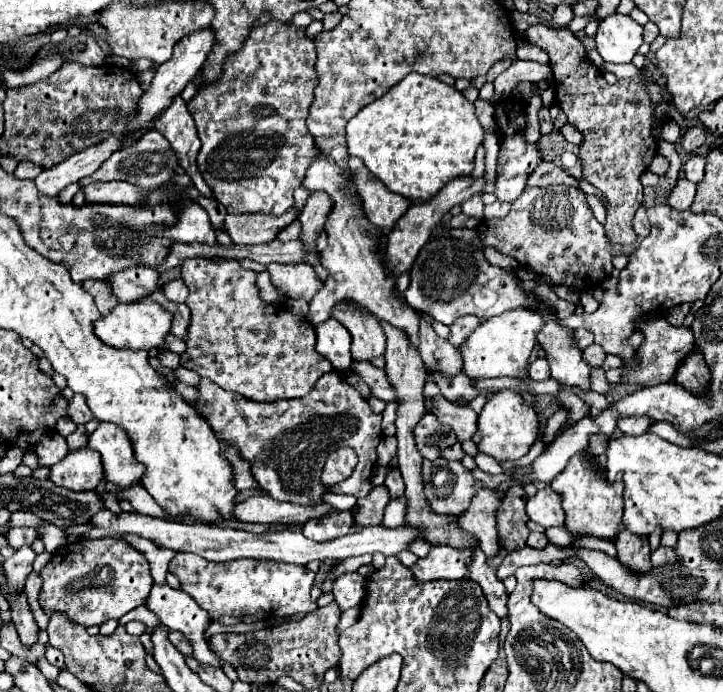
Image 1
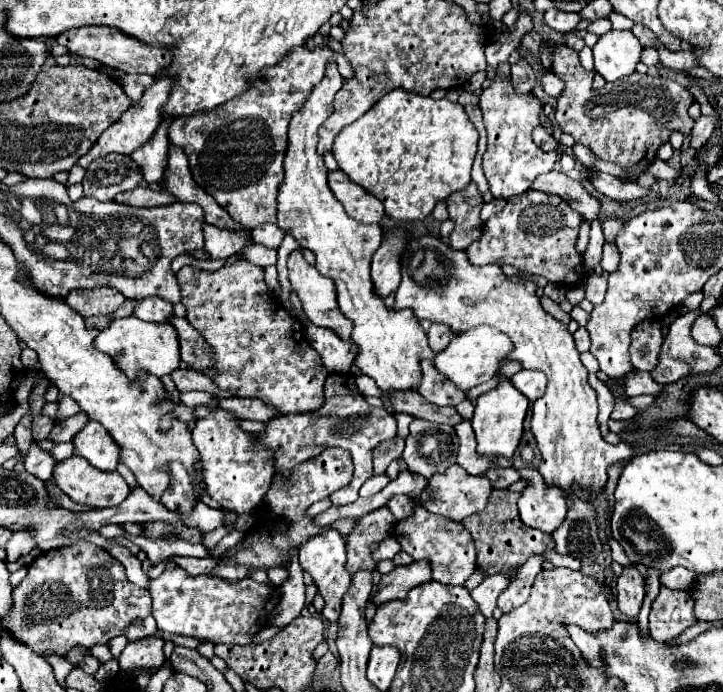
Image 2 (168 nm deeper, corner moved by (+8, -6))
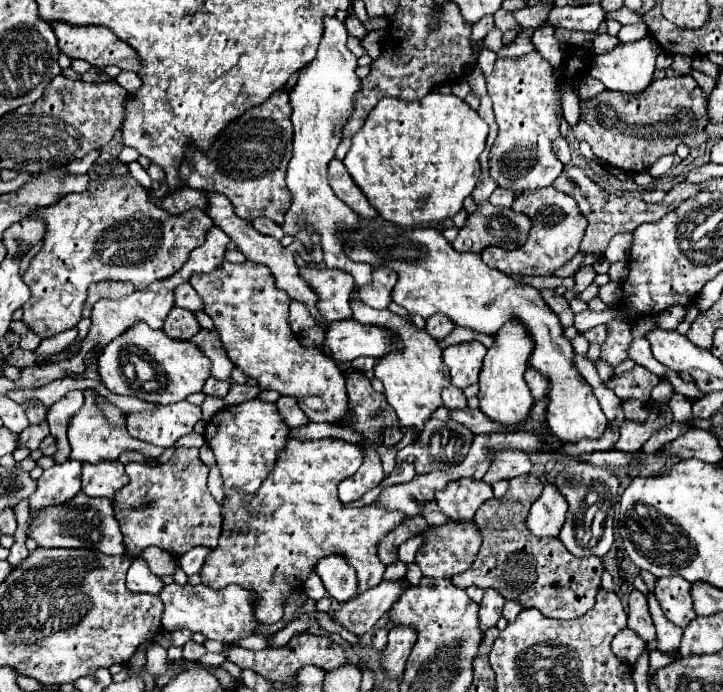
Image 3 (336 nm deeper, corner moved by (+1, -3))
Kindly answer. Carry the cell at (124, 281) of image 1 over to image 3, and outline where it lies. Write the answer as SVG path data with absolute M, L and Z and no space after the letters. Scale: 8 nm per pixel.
M173 307L169 317L165 319L165 325L163 325L165 333L171 337L171 339L193 339L197 333L199 333L199 323L195 319L195 315L187 309L179 309L179 307Z

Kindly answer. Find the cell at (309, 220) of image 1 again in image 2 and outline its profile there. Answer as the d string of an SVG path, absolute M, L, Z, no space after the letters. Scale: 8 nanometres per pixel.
M302 248L294 250L288 258L288 274L290 274L290 284L292 288L298 292L302 306L306 310L306 316L310 318L310 322L314 322L316 326L322 328L330 328L334 330L340 338L350 340L352 334L352 322L348 322L348 318L344 318L344 314L340 314L340 308L336 304L336 290L334 290L334 282L326 276L322 276L312 264L308 264L302 256Z

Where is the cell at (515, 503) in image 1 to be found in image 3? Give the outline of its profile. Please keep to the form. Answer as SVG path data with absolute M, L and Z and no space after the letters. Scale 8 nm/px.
M523 475L509 481L509 489L501 499L493 497L483 503L473 519L483 537L481 549L473 565L463 573L453 575L451 581L459 589L467 589L471 585L481 589L495 587L505 599L515 599L521 609L535 607L547 617L575 619L595 605L595 595L601 589L601 575L605 571L603 559L595 555L575 557L559 539L539 539L531 535L525 517L539 493L541 481L533 475Z

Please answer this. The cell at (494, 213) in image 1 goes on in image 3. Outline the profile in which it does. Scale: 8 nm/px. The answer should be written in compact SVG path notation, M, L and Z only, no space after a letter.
M497 187L497 189L493 191L493 195L489 197L489 201L491 201L493 205L505 205L505 207L511 207L513 199L515 199L515 193L513 193L511 189L501 189L501 187Z

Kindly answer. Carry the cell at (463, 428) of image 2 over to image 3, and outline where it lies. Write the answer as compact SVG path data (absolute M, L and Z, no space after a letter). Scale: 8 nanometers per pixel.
M495 449L495 457L493 459L495 459L493 465L489 467L489 471L483 477L483 481L489 483L489 485L495 483L495 481L501 481L501 479L511 481L513 477L527 475L531 471L531 461L529 461L529 457L523 451L515 451L515 449L497 451Z

